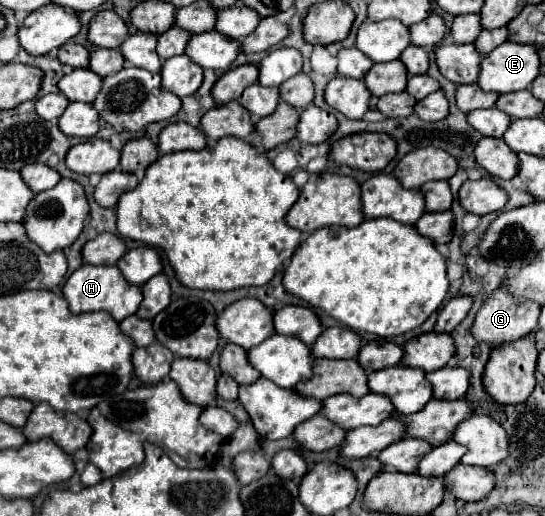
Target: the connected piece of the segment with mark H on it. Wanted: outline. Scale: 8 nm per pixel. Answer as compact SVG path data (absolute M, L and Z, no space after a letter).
M81 265L63 285L63 295L69 301L69 309L73 313L87 313L87 311L109 311L115 321L123 321L125 317L133 315L141 301L143 301L143 291L139 285L129 285L125 283L125 277L121 277L117 265Z

